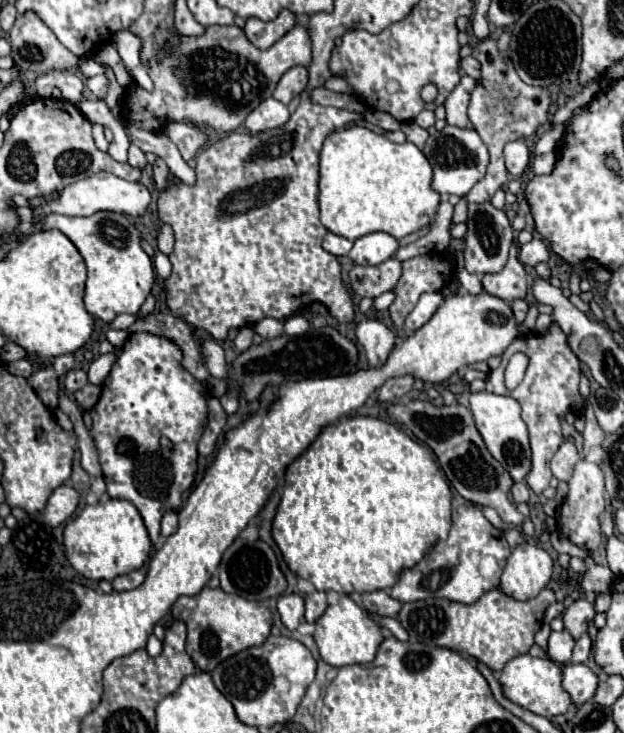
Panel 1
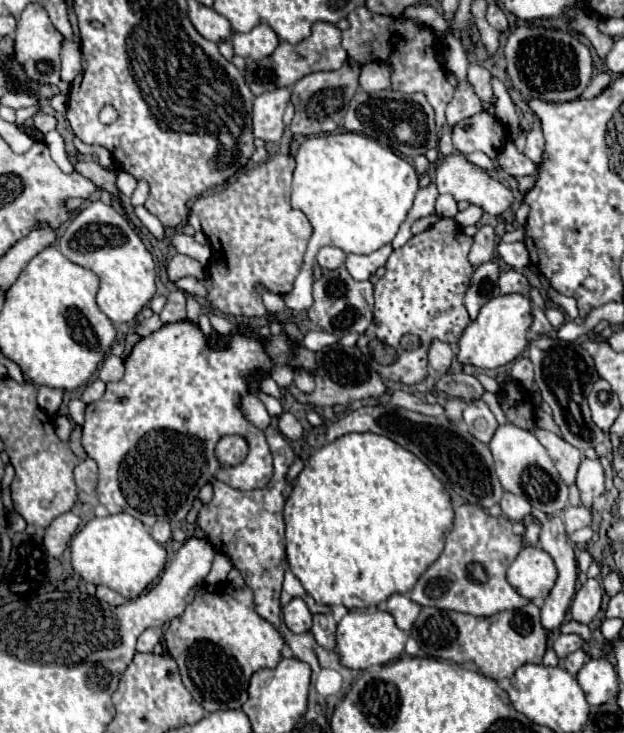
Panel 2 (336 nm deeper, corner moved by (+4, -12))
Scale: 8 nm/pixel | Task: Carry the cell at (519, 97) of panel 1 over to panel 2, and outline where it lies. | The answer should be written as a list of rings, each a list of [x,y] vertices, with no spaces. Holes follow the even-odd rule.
[[[481,226],[477,234],[473,236],[473,246],[469,252],[469,262],[477,268],[479,264],[485,264],[487,260],[495,258],[495,246],[497,246],[497,236],[491,226]]]

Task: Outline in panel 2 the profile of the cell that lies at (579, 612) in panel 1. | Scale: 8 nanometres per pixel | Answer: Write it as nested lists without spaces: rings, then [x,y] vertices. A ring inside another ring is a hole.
[[[589,578],[575,594],[573,604],[571,604],[571,616],[573,620],[581,624],[589,624],[595,614],[601,608],[601,598],[603,598],[603,588],[597,578]]]

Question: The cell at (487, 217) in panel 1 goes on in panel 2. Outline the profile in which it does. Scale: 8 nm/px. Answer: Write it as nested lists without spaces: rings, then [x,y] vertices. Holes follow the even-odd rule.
[[[487,262],[487,264],[475,268],[471,284],[465,292],[465,308],[471,316],[471,320],[475,320],[475,316],[479,314],[479,308],[485,302],[499,296],[497,280],[499,280],[499,266],[495,262]]]

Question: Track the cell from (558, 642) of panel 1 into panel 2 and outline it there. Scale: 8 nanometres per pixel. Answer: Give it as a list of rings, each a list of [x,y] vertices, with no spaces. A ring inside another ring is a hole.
[[[559,634],[553,642],[553,648],[559,658],[565,658],[567,654],[581,650],[581,644],[583,644],[583,640],[577,634]]]

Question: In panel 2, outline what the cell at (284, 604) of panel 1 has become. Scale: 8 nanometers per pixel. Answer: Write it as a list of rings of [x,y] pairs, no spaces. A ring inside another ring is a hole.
[[[293,598],[283,606],[283,622],[291,632],[309,632],[311,630],[311,612],[301,598]]]

